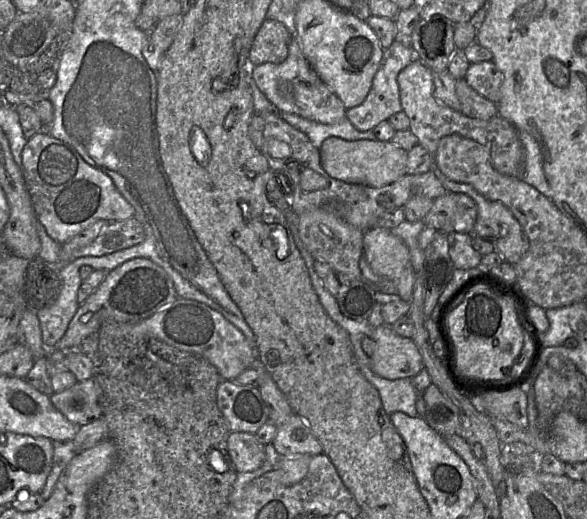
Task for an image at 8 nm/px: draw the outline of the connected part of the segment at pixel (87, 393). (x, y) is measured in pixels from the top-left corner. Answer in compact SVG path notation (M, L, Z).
M90 378L77 381L64 391L54 392L50 398L52 404L70 422L83 426L102 417L100 396L100 384L95 378Z

